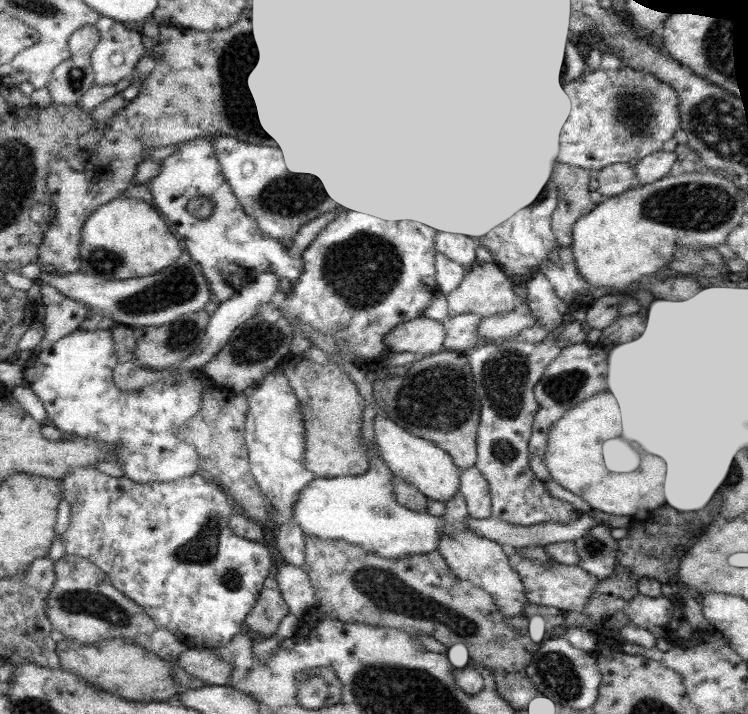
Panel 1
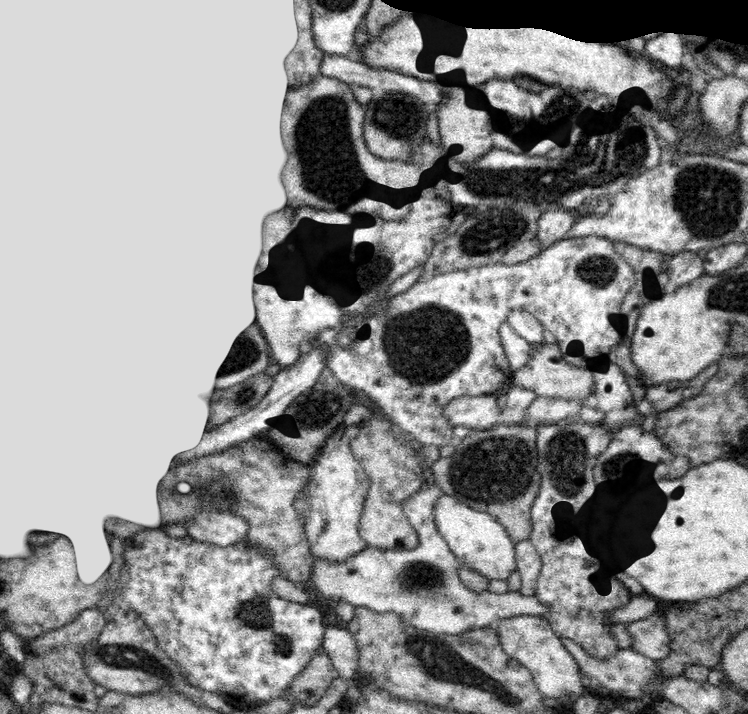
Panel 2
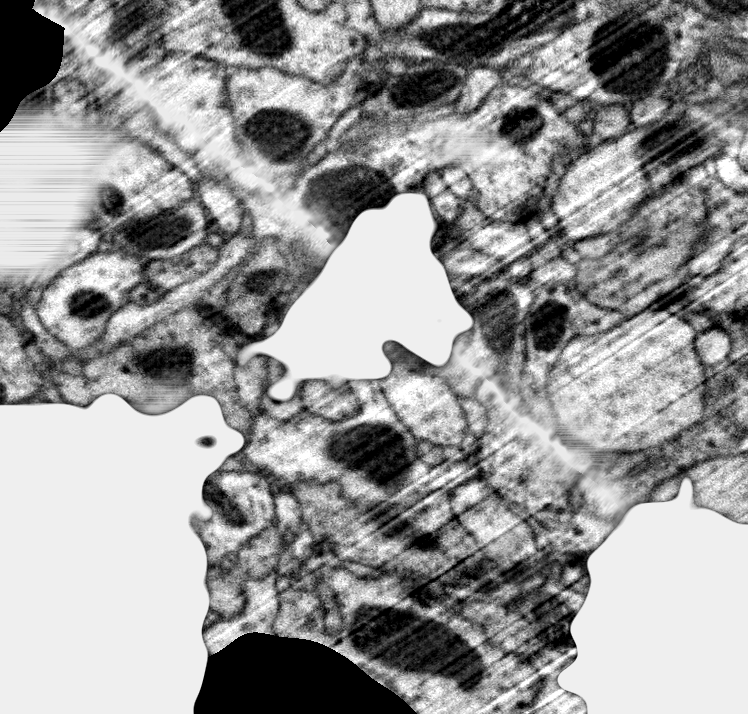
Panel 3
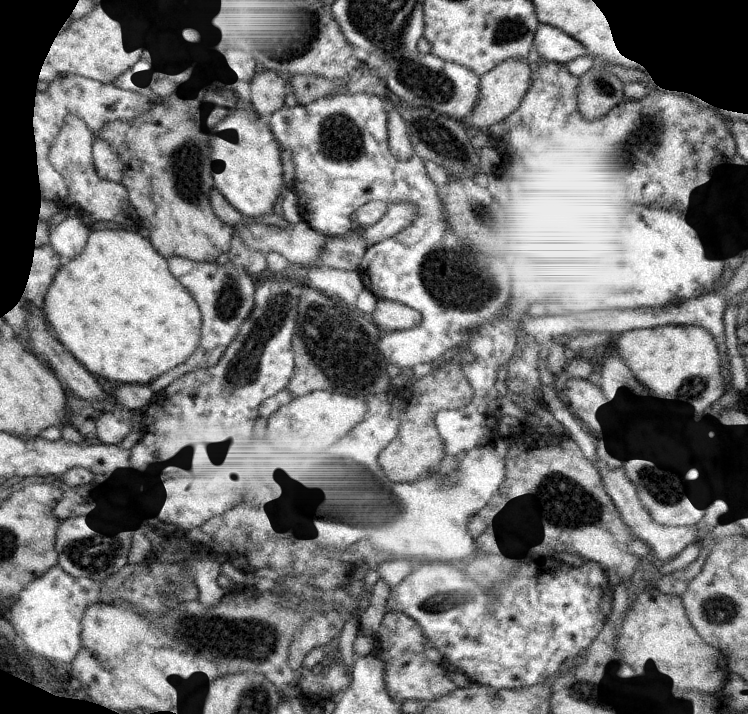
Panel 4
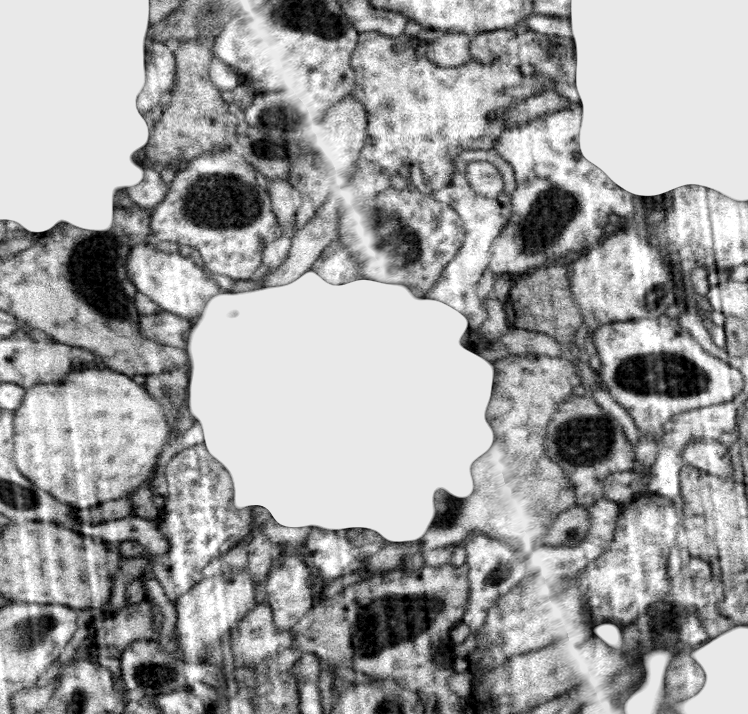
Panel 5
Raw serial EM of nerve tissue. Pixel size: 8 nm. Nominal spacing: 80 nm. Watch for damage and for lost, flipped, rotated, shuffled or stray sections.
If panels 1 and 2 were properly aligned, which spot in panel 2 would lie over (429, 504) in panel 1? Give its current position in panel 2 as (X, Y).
(482, 579)

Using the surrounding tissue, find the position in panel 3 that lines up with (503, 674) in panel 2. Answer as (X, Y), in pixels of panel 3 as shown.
(452, 540)

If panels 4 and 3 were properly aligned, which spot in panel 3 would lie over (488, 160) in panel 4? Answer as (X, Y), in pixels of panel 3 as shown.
(379, 83)

